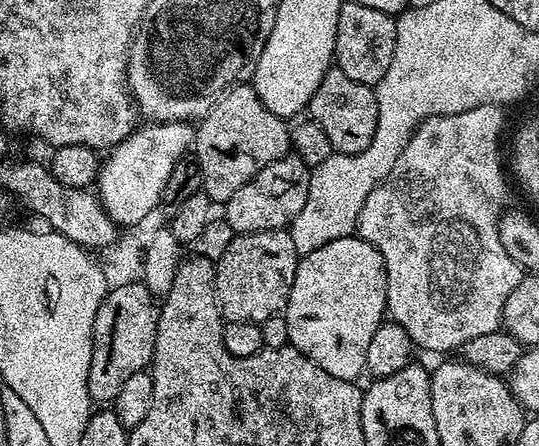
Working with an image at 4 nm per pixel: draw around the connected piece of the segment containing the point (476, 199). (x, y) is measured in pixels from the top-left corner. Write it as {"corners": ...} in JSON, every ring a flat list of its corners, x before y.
{"corners":[[499,104,494,105,479,105,473,109,467,109,461,113,455,113,454,115,442,115,441,117,425,117,421,121,420,126,413,131,411,139,406,143,406,147,402,151,402,155,398,155,398,163,394,163,394,167,390,171,390,175,386,175,386,179,382,179,382,183,378,183,378,187,374,187,374,191,370,191,370,195,366,195,366,203,362,203,362,211,358,215,358,223,356,224,356,233,366,243,370,243,379,253,384,260,384,266,386,267,386,279,388,280,388,308,386,310,387,316,391,320,398,322,402,327,406,327,406,333,410,335,413,346,419,347,420,345,424,349,429,349,432,353,444,353,440,355,448,355,451,349,454,351,459,350,461,346,465,345,470,339,475,339,478,335,487,335,490,332,494,332,501,328,501,321,503,319,503,305,506,303,507,296,514,291,518,283,522,278,522,270,518,263,514,263,514,259,510,259,510,255,506,255,506,247,502,247,502,239,500,238,500,215,501,210,496,209,496,205,483,193,482,190,476,186,476,181,500,181,504,177,504,173,500,170,500,132,504,129,504,113]]}

